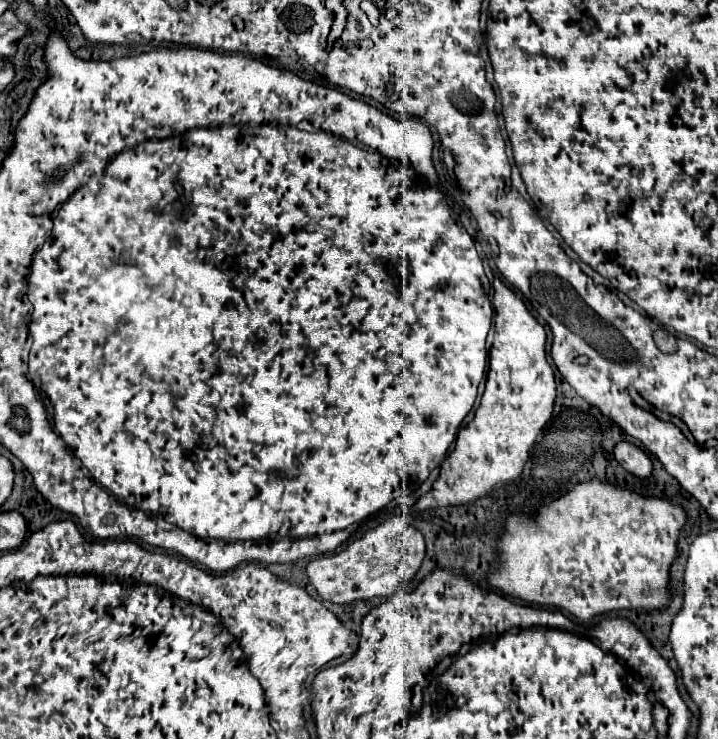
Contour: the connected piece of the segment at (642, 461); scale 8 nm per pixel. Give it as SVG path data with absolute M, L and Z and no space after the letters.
M625 440L617 442L613 454L615 454L615 460L617 460L627 472L631 472L631 474L635 474L635 476L639 476L639 478L647 478L647 476L651 474L651 470L653 470L651 460L647 458L647 454L645 454L639 446L635 446L635 444L631 444L631 442L625 442Z

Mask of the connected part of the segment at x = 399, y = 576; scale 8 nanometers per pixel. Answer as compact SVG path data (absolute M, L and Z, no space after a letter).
M405 514L391 515L347 548L323 558L313 558L307 564L307 576L317 594L335 604L393 596L401 584L409 582L417 574L425 558L423 534L410 520Z

